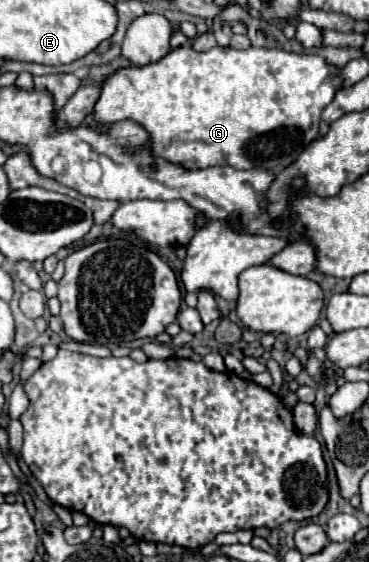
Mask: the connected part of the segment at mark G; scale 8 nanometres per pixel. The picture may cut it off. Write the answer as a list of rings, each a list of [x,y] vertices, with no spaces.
[[[183,45],[177,47],[173,51],[169,51],[161,61],[157,63],[149,63],[145,67],[131,67],[131,69],[121,69],[115,75],[107,77],[103,81],[103,91],[99,101],[95,103],[95,119],[101,125],[109,125],[109,123],[117,123],[123,119],[131,119],[139,125],[143,125],[149,135],[151,135],[151,151],[159,157],[165,157],[171,163],[179,163],[185,165],[187,169],[201,169],[201,167],[211,167],[211,165],[231,165],[235,169],[267,169],[267,171],[281,171],[285,167],[289,167],[289,163],[295,163],[297,157],[301,155],[301,151],[305,151],[305,147],[319,135],[319,123],[321,123],[321,113],[323,109],[333,101],[335,93],[343,89],[343,75],[341,75],[341,67],[333,67],[331,63],[327,63],[325,59],[321,59],[319,55],[311,53],[289,53],[283,49],[257,49],[257,47],[249,47],[249,49],[233,49],[233,47],[213,47],[211,51],[205,53],[197,53],[193,51],[191,45]]]

